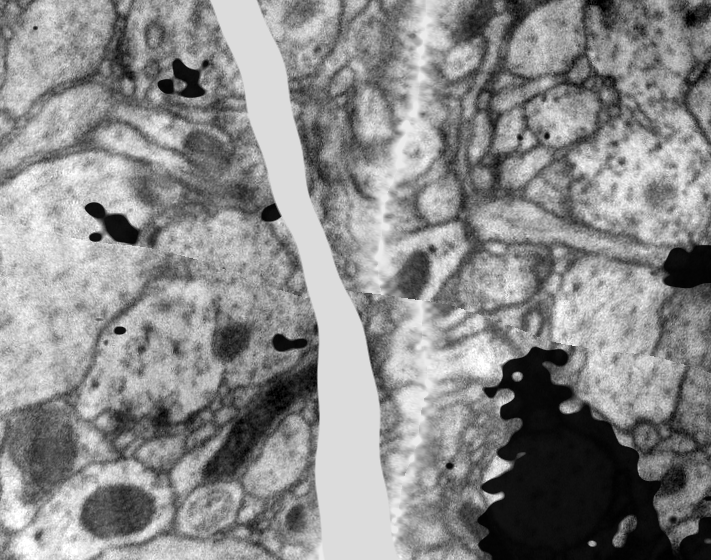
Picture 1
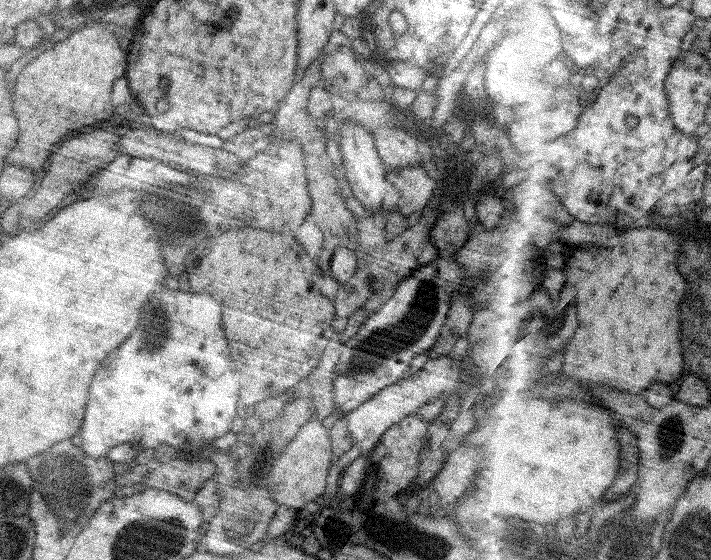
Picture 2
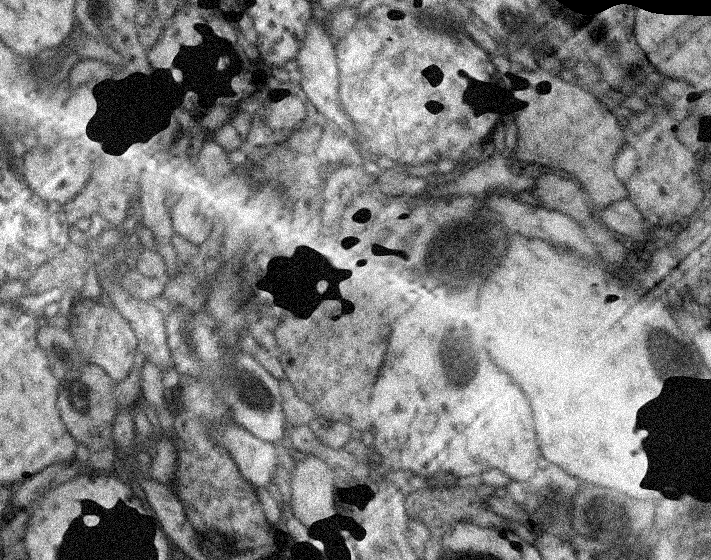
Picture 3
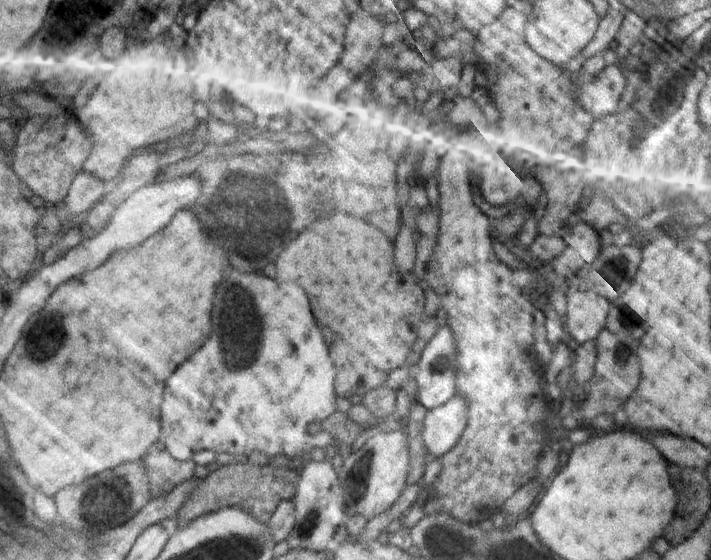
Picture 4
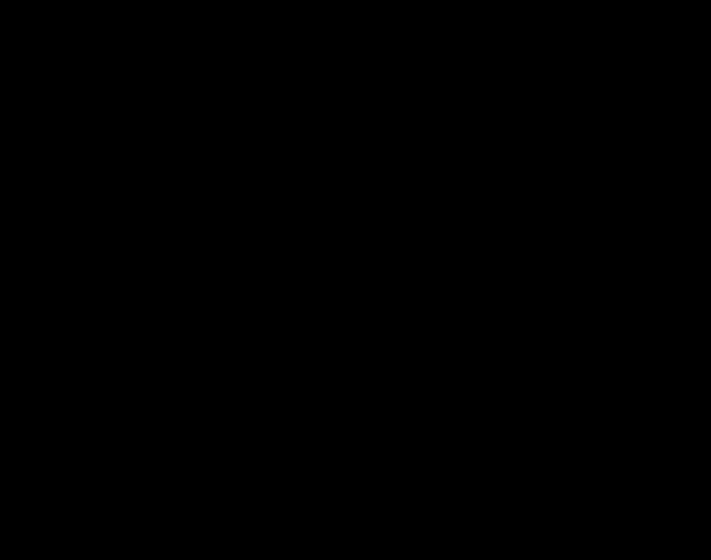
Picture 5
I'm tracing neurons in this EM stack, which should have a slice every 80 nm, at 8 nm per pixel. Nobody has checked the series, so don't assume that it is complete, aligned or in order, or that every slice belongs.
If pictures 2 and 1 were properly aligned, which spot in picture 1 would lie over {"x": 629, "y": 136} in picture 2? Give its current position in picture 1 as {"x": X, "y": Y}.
{"x": 653, "y": 147}

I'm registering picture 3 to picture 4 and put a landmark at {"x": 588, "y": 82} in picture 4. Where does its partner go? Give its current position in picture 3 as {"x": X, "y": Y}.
{"x": 58, "y": 163}

